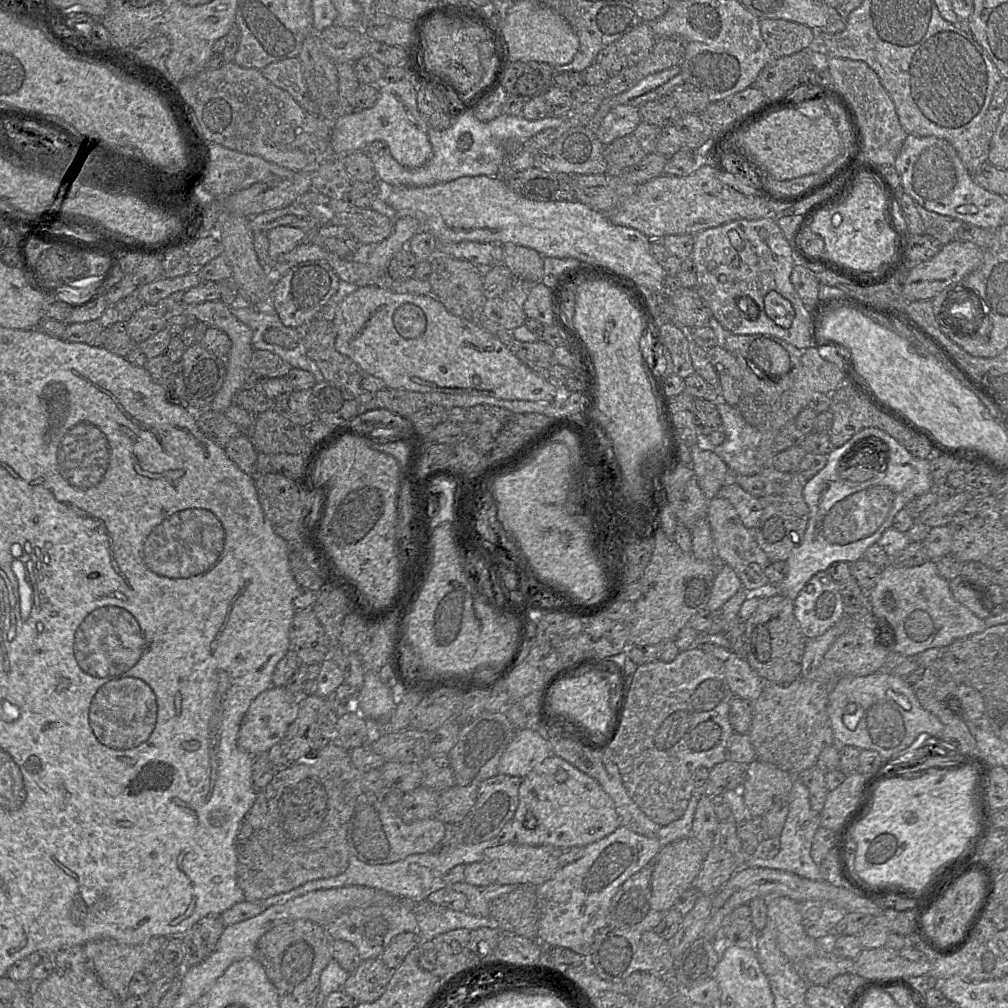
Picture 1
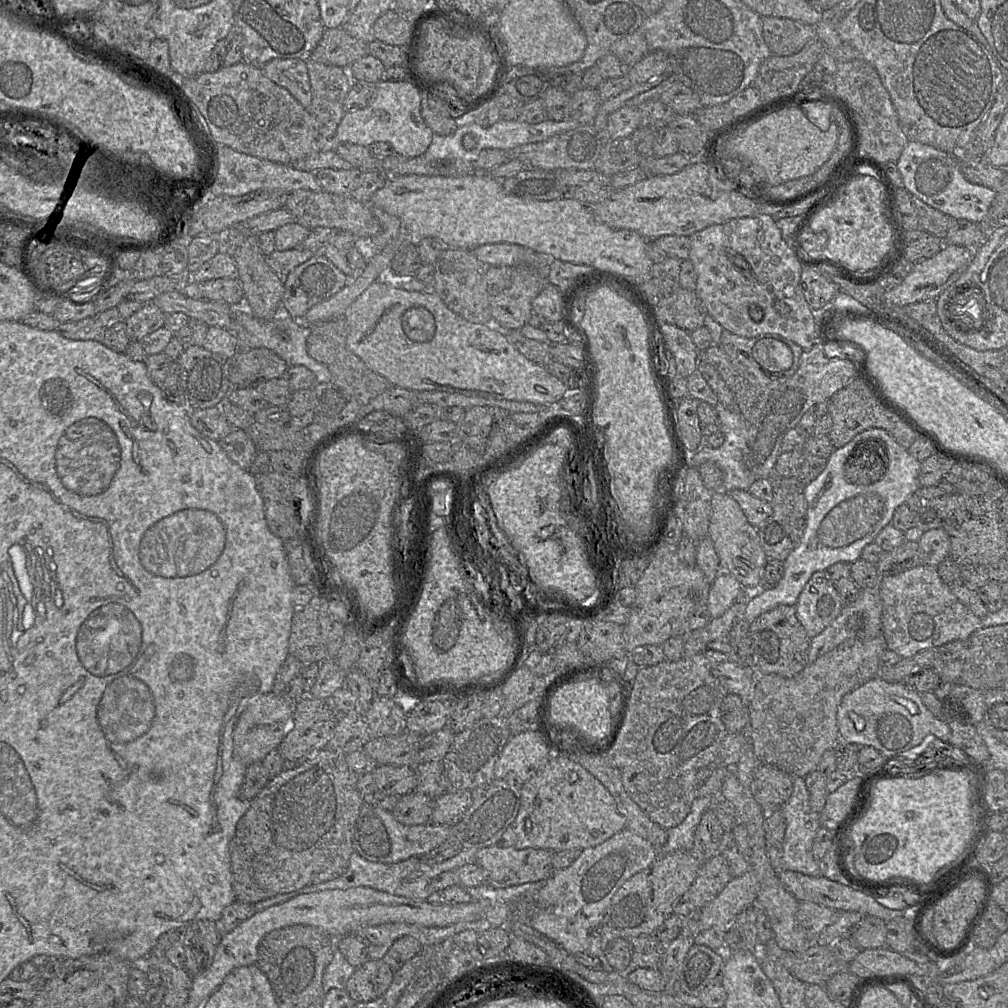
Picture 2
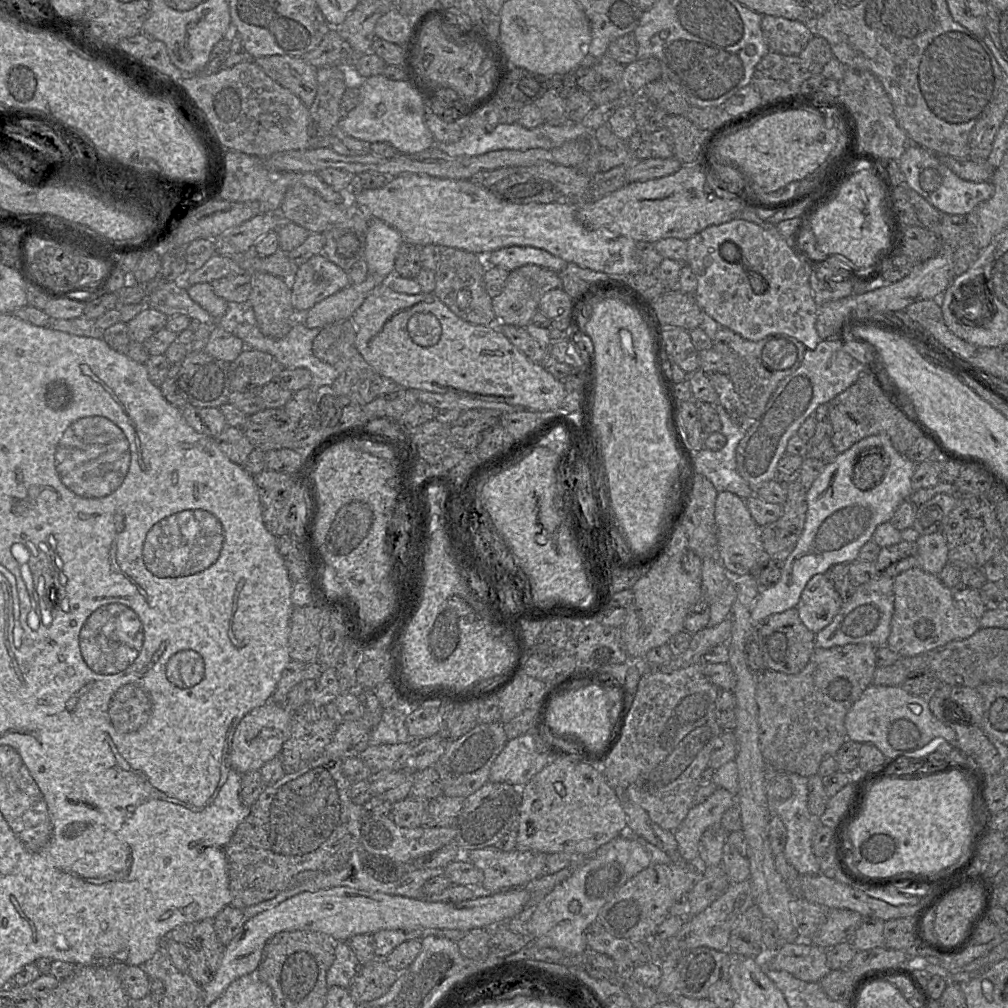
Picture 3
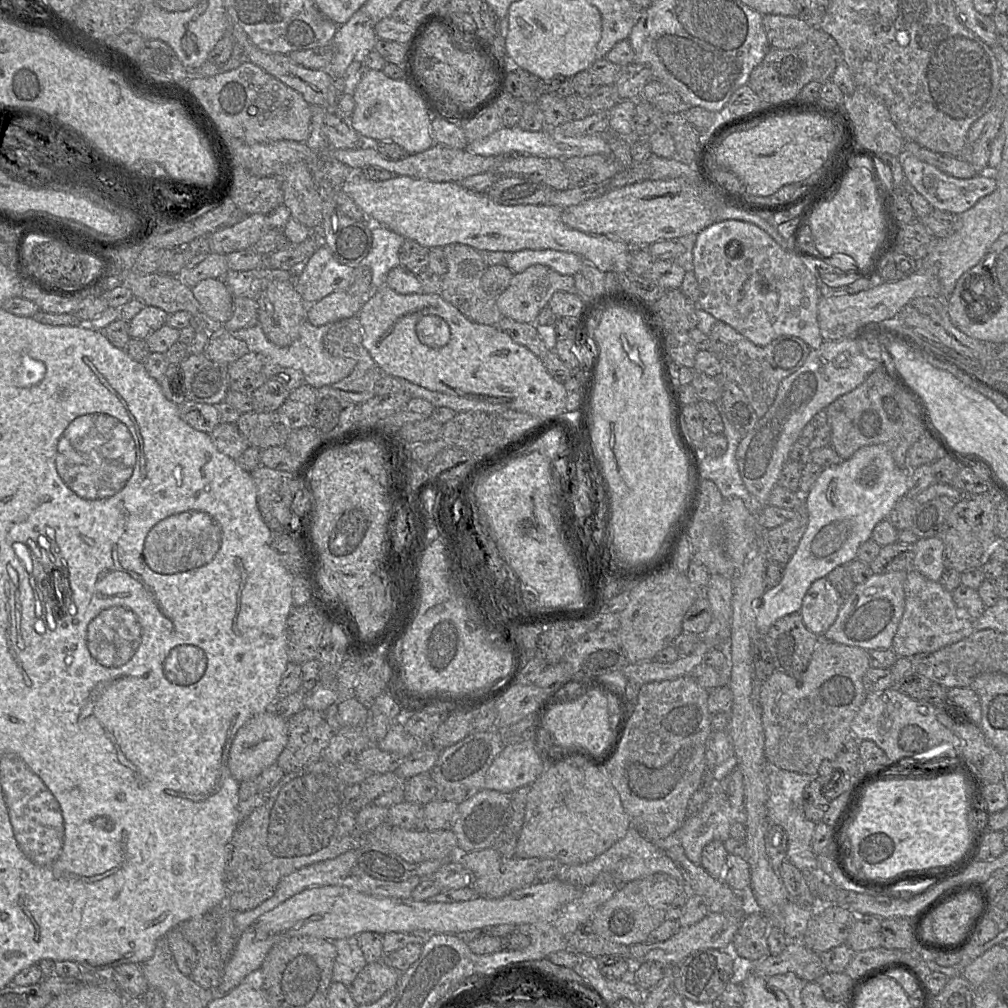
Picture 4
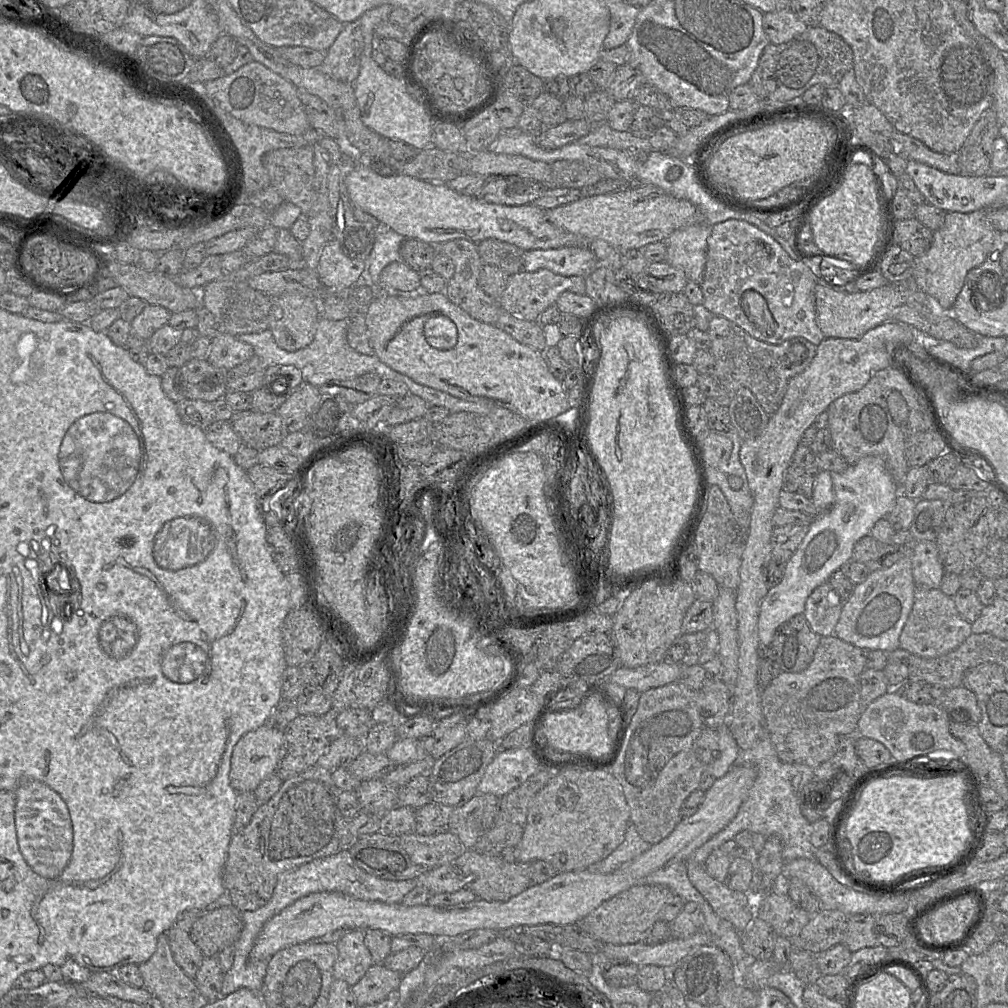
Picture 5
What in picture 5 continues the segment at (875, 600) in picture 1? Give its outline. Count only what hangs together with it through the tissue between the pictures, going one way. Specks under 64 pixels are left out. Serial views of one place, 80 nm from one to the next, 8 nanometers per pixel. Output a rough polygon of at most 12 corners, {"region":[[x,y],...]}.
{"region":[[940,588],[917,589],[899,648],[936,658],[971,623]]}

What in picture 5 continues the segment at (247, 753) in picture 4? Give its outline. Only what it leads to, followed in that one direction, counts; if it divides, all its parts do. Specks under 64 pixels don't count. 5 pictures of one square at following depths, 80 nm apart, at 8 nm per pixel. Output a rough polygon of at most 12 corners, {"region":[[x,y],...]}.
{"region":[[264,724],[243,735],[229,782],[254,792],[286,755],[283,730]]}

